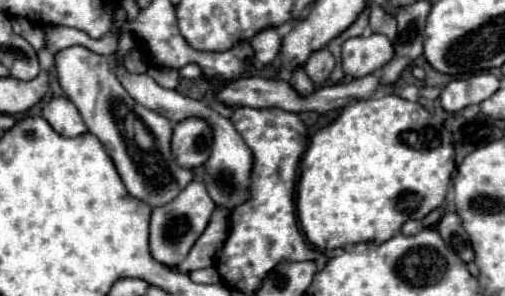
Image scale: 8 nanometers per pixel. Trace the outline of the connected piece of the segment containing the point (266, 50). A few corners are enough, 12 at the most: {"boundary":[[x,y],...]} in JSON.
{"boundary":[[277,27],[259,31],[251,45],[253,65],[271,63],[281,49]]}

